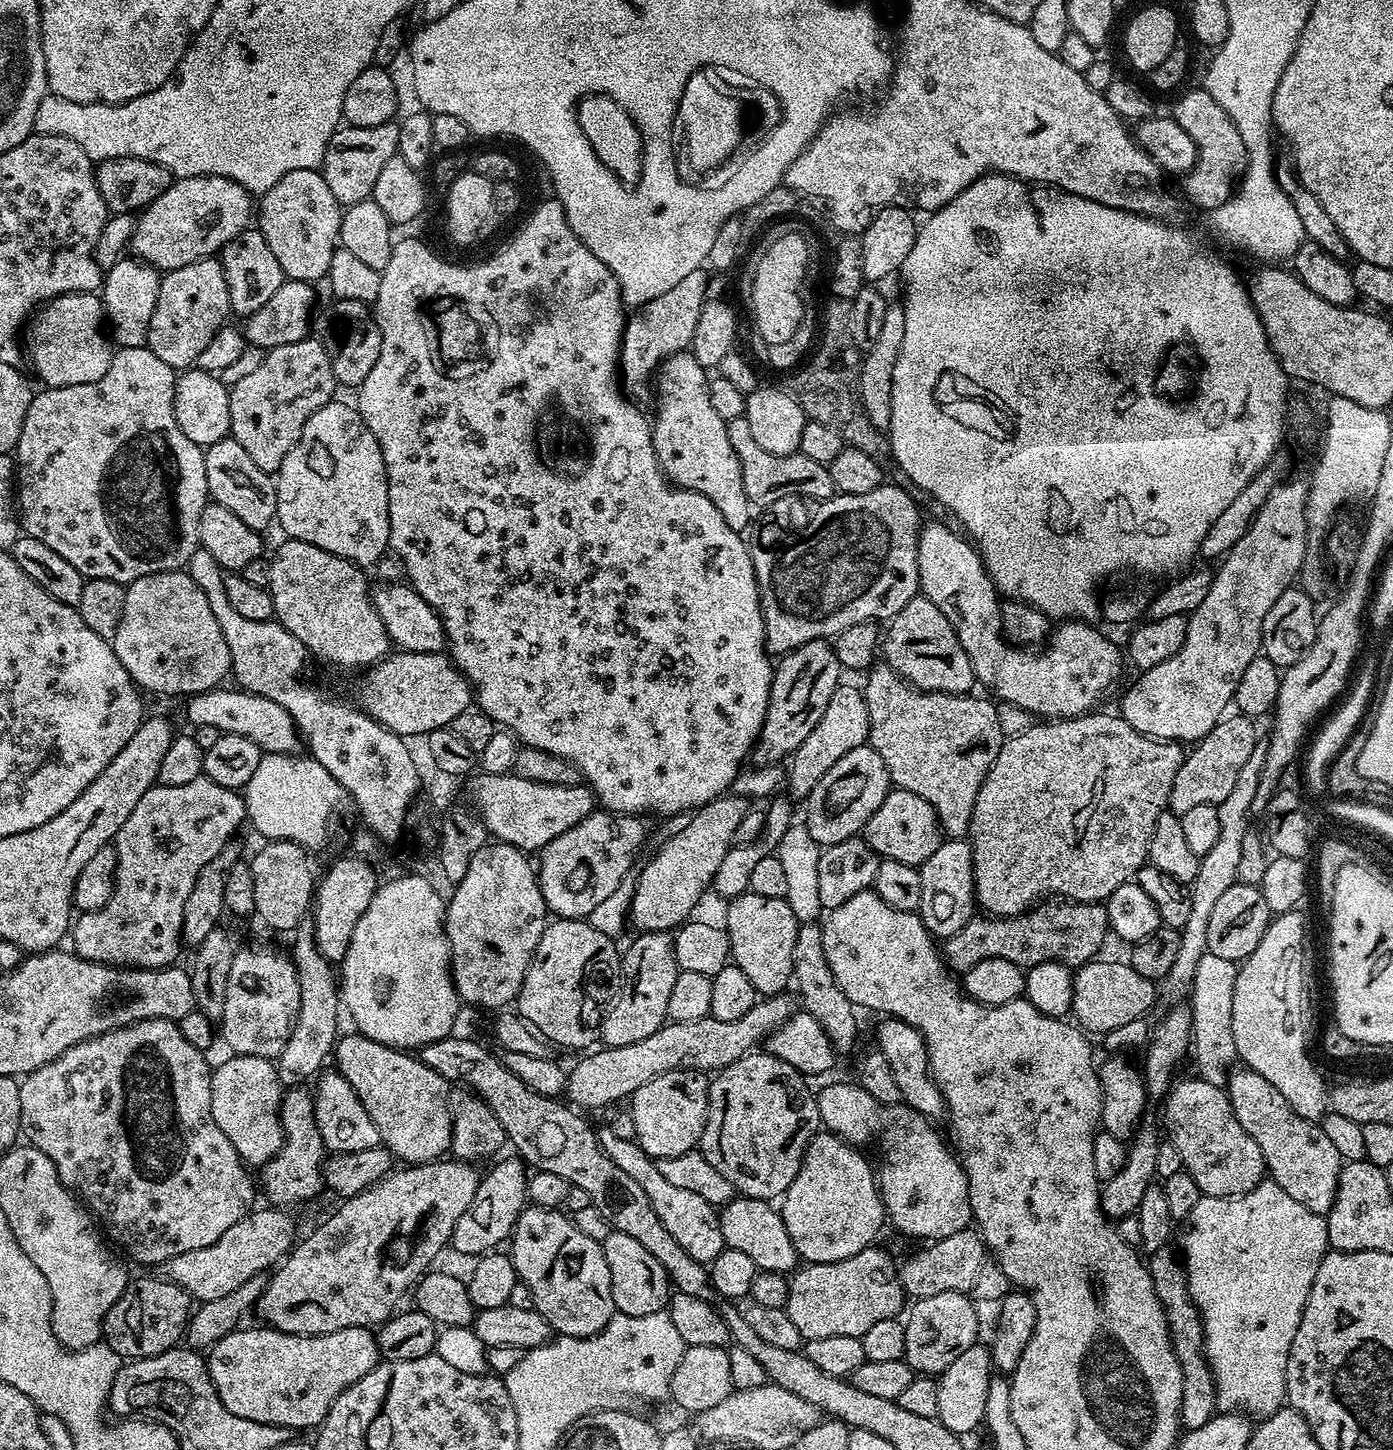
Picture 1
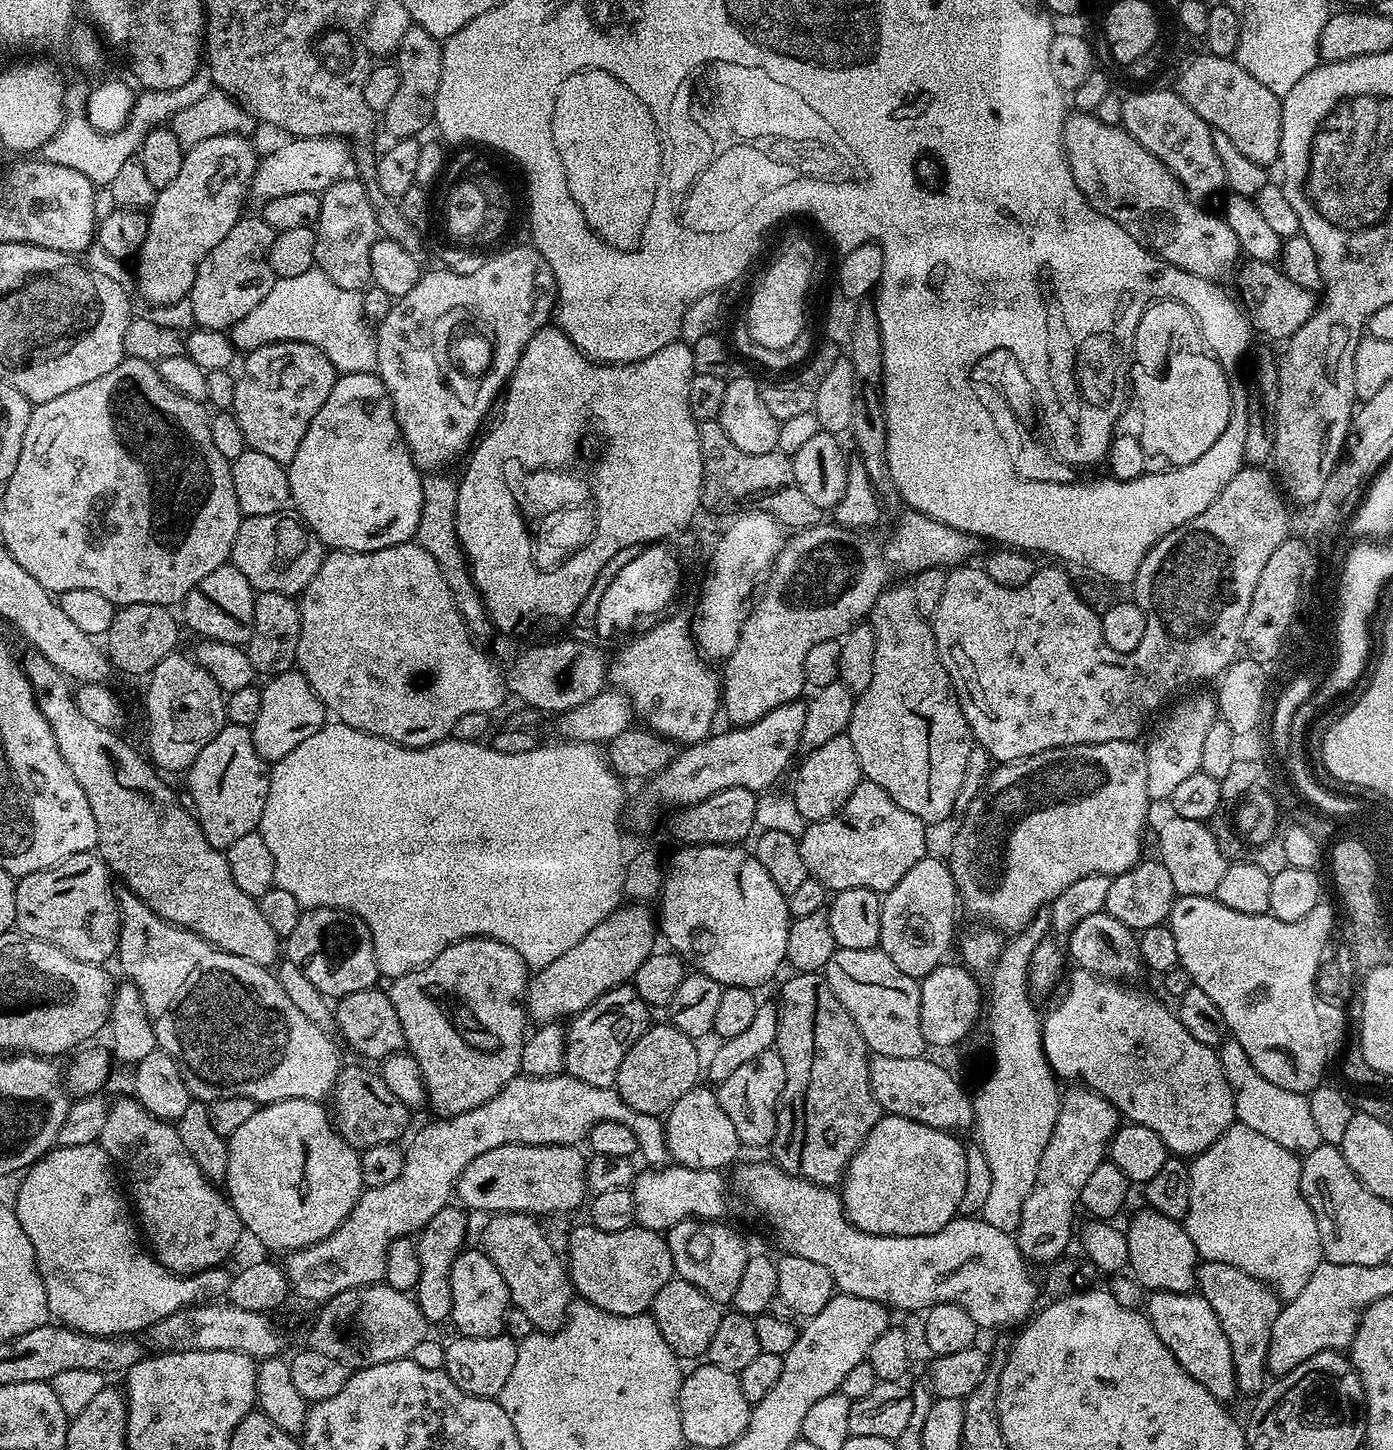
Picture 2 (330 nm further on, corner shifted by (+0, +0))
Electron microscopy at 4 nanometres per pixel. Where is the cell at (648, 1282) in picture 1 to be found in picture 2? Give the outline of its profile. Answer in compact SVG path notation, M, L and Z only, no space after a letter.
M584 1222L568 1236L566 1267L579 1299L619 1316L645 1315L658 1290L674 1276L667 1239L659 1232L639 1226L607 1232Z

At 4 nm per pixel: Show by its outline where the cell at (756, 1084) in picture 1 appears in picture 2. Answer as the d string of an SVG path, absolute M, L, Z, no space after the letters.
M773 1050L758 1054L758 1058L746 1062L746 1066L738 1066L738 1070L734 1070L734 1074L730 1074L730 1078L715 1089L718 1102L722 1110L730 1114L730 1122L734 1122L734 1130L745 1149L767 1149L771 1145L776 1133L776 1110L785 1078L782 1058Z

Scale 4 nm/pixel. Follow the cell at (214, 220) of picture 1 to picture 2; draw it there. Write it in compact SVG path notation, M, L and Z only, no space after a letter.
M323 136L322 138L288 138L285 144L277 146L273 152L268 152L259 157L256 173L252 175L251 195L257 196L260 202L286 198L286 194L306 194L307 192L321 193L329 188L335 180L341 179L348 168L349 141L340 139L339 136Z

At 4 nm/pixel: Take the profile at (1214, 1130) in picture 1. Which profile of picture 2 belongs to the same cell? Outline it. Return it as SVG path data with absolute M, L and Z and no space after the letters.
M1077 967L1075 971L1068 976L1068 985L1064 988L1064 997L1061 998L1056 1007L1050 1009L1046 1014L1043 1013L1042 1016L1040 1033L1044 1043L1044 1056L1048 1060L1048 1065L1052 1068L1052 1073L1061 1081L1083 1082L1092 1091L1106 1097L1120 1111L1120 1115L1125 1121L1141 1124L1150 1130L1154 1130L1154 1134L1158 1134L1158 1138L1162 1138L1162 1142L1168 1147L1169 1153L1181 1158L1194 1157L1214 1142L1218 1142L1218 1138L1222 1138L1224 1131L1232 1124L1237 1123L1237 1116L1234 1094L1231 1093L1230 1083L1227 1082L1226 1075L1223 1074L1222 1066L1219 1064L1217 1049L1211 1044L1198 1042L1198 1038L1194 1038L1194 1034L1190 1034L1190 1030L1182 1023L1179 1015L1173 1009L1171 1012L1166 1005L1159 1004L1150 993L1140 992L1138 989L1132 988L1136 986L1129 986L1124 982L1103 979L1082 967Z

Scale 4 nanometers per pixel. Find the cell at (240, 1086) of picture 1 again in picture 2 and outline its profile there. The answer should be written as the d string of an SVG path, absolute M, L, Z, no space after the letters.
M290 1098L273 1104L262 1104L256 1113L232 1136L227 1137L230 1166L226 1166L226 1195L241 1225L256 1240L268 1248L287 1254L299 1248L308 1248L325 1240L354 1210L364 1191L360 1152L351 1148L332 1126L325 1105L319 1100Z

